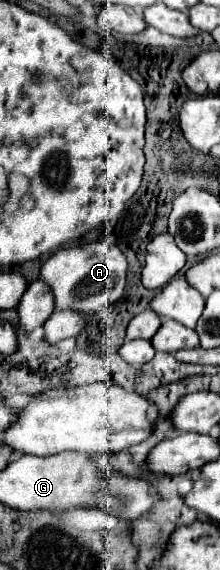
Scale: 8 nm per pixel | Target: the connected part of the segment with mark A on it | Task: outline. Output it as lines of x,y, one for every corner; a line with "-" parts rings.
89,243
81,247
61,249
51,255
41,267
41,279
51,287
55,309
73,309
85,315
113,305
121,299
127,277
127,259
119,247
107,243

